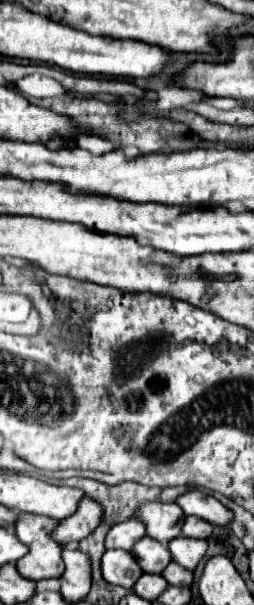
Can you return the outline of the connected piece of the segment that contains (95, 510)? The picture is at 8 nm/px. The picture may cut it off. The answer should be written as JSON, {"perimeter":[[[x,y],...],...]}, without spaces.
{"perimeter":[[[85,496],[79,502],[79,510],[73,516],[59,522],[59,526],[53,530],[53,538],[63,546],[71,540],[83,540],[99,526],[99,520],[103,520],[101,516],[103,516],[101,504]]]}

